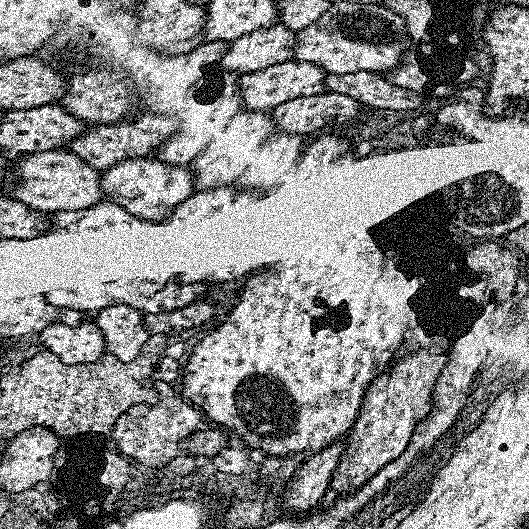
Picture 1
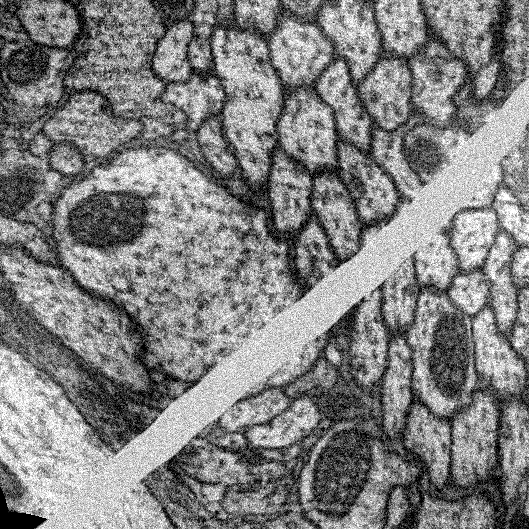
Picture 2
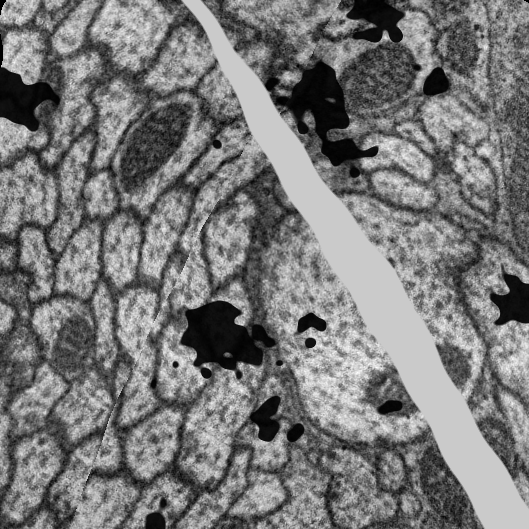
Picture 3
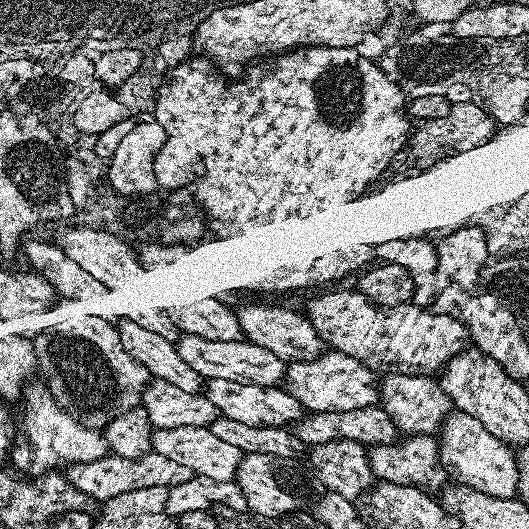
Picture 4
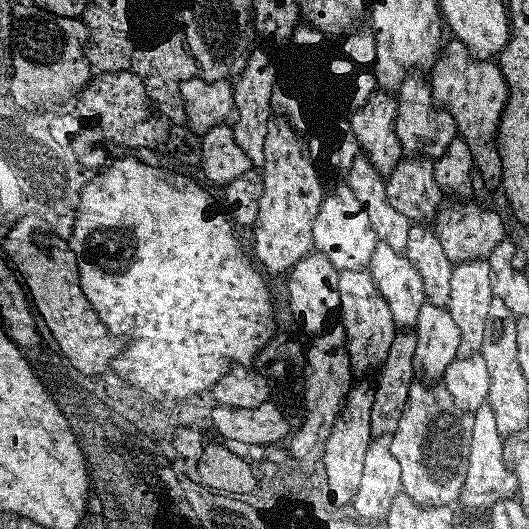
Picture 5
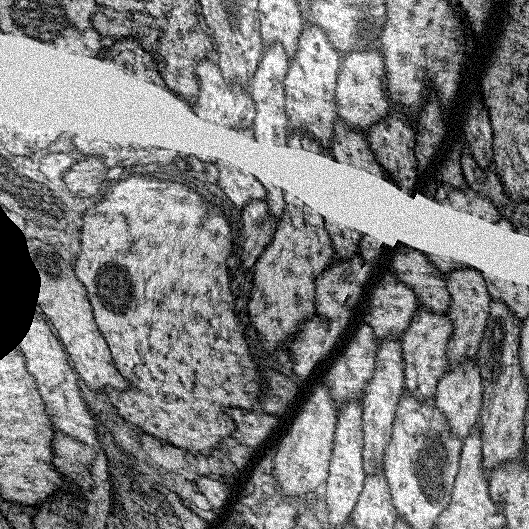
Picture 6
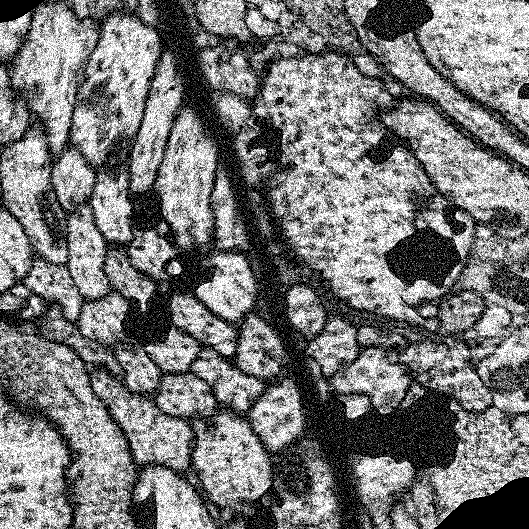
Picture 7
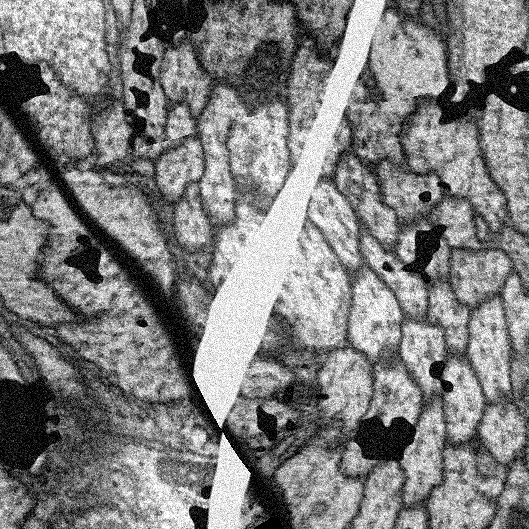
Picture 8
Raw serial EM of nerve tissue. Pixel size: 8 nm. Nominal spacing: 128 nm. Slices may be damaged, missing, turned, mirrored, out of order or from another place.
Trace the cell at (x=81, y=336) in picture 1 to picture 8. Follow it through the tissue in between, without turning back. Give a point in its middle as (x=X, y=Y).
(x=118, y=148)

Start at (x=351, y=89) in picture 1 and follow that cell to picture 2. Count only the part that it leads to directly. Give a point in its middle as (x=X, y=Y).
(x=396, y=388)

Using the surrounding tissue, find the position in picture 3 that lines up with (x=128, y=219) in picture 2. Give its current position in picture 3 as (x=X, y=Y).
(x=370, y=381)

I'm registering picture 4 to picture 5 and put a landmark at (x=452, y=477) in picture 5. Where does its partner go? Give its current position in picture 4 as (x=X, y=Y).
(x=39, y=348)

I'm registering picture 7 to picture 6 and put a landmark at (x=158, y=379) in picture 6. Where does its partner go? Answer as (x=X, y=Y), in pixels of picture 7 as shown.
(x=331, y=137)

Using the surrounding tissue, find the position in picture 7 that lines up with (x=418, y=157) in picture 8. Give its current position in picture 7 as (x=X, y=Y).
(x=179, y=406)

